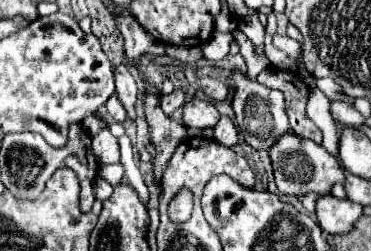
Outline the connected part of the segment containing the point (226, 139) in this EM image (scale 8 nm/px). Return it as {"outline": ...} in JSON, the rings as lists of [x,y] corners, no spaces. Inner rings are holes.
{"outline":[[[221,116],[219,122],[213,128],[213,139],[224,146],[235,146],[237,144],[237,130],[229,116]]]}

